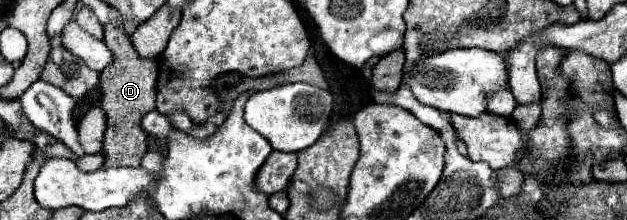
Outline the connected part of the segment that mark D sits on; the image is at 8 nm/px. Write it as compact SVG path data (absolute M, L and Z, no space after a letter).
M114 25L104 27L104 43L112 51L112 63L100 73L102 109L108 117L108 129L104 135L104 167L136 167L148 149L146 133L140 127L144 113L154 109L158 61L144 59L130 43L130 35Z

